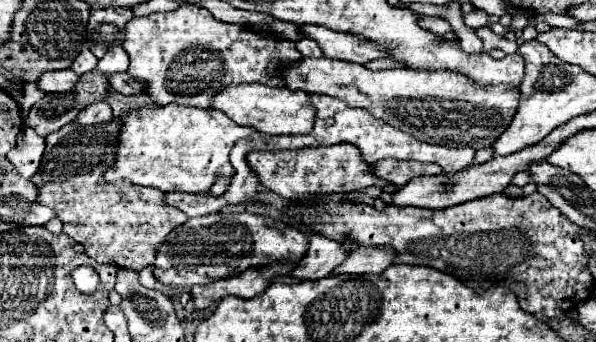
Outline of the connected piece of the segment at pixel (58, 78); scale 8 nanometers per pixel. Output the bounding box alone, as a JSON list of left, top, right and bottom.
[39,69,77,93]

